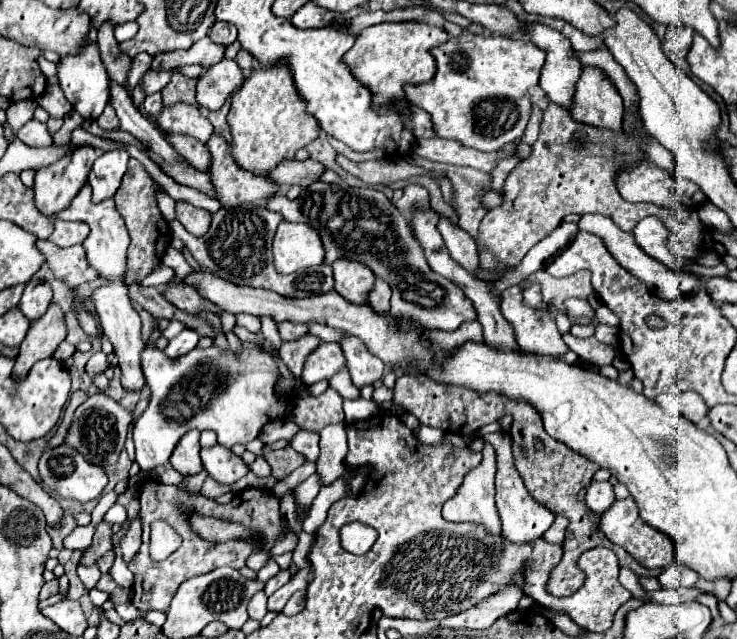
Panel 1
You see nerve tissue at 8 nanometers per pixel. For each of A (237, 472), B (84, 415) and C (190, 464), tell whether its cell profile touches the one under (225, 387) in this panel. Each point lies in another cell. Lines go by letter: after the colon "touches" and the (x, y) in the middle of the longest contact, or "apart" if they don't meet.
A: touches (223, 446)
B: touches (145, 408)
C: touches (179, 440)

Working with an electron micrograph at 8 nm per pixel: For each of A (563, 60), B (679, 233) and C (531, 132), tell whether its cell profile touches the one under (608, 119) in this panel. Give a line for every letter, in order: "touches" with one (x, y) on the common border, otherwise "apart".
A: touches (574, 86)
B: touches (593, 124)
C: apart

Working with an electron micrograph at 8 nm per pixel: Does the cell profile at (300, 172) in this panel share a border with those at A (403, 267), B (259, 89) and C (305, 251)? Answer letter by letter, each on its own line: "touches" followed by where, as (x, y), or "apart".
A: touches (310, 183)
B: touches (278, 164)
C: apart

